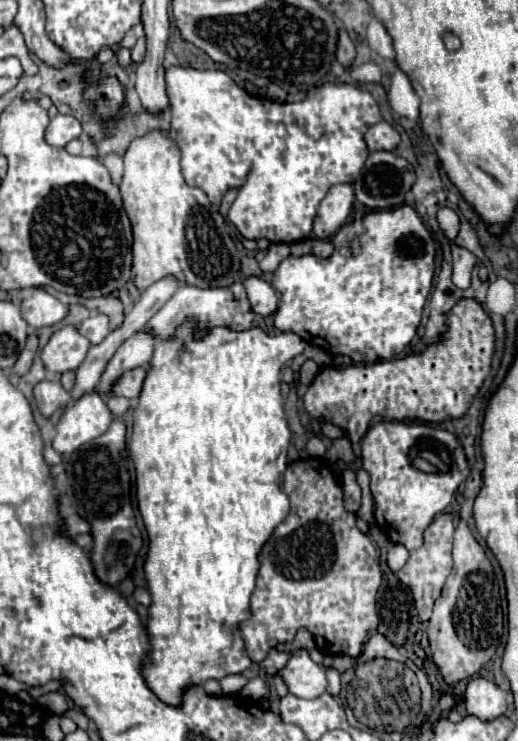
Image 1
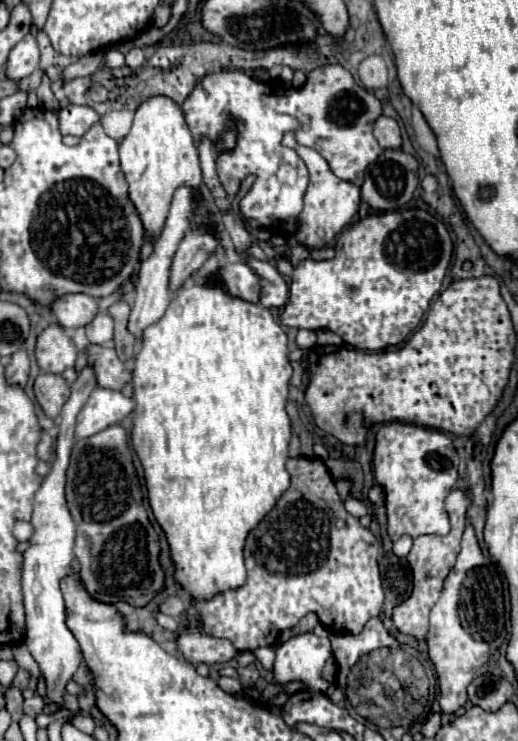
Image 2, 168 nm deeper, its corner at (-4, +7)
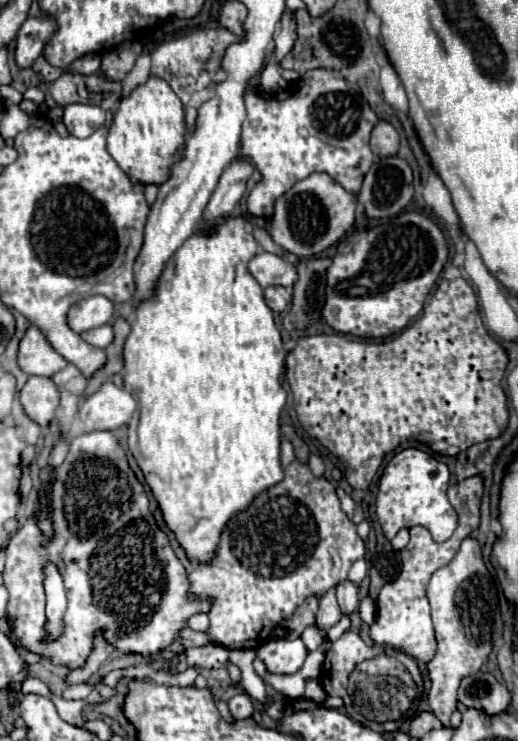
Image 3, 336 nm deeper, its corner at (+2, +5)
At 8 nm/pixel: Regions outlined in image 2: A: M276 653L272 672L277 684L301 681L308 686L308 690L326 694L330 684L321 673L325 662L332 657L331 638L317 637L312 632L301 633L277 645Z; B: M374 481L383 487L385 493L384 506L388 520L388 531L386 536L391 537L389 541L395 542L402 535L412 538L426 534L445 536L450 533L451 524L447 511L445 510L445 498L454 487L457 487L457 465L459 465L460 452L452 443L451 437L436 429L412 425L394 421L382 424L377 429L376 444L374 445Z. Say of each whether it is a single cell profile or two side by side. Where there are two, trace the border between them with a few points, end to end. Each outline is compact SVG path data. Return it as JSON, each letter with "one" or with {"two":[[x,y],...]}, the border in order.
{"A":"one","B":"one"}

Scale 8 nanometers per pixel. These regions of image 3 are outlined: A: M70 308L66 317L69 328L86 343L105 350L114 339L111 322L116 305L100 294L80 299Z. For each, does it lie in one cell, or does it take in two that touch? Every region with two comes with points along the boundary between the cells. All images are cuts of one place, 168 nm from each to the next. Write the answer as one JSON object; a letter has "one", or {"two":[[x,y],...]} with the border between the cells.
{"A":{"two":[[110,323],[101,324],[79,333]]}}

